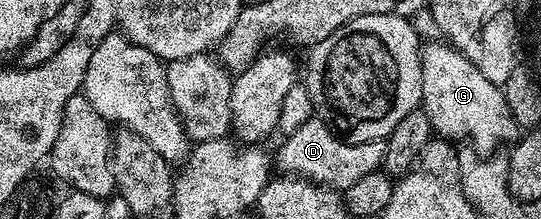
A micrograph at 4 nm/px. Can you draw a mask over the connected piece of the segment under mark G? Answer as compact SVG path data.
M439 42L440 44L428 44L425 43L420 50L420 61L422 62L422 94L420 95L420 103L422 105L422 110L426 114L426 118L432 124L433 133L437 137L443 138L449 142L457 142L456 140L464 140L460 142L467 142L471 147L475 148L477 152L481 154L492 154L505 144L505 146L511 145L513 141L517 139L518 129L514 118L510 114L510 106L506 106L506 98L504 97L504 90L501 85L495 84L494 82L489 82L488 79L483 76L483 74L478 74L478 70L475 66L470 63L469 60L465 58L460 51L453 48L451 44L447 42Z

